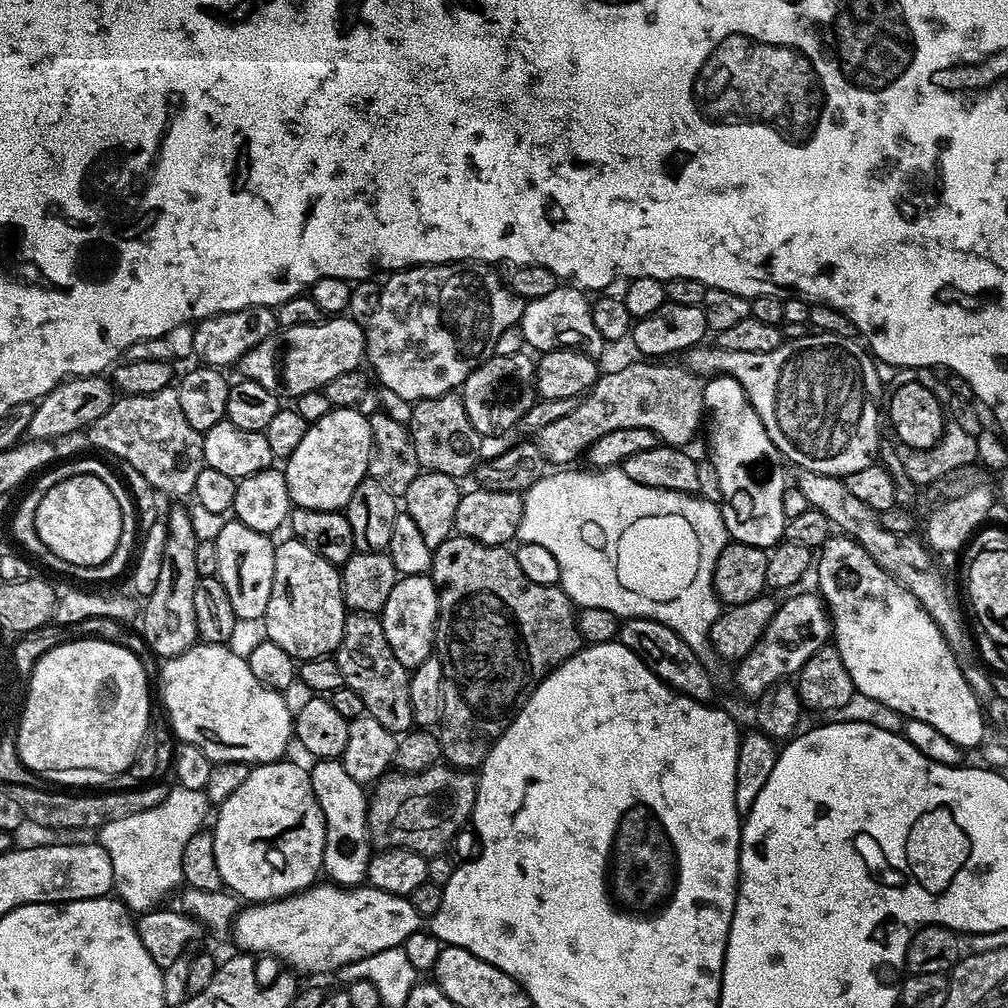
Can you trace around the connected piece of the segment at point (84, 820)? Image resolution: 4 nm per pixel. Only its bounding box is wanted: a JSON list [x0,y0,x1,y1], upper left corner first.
[2,782,169,830]

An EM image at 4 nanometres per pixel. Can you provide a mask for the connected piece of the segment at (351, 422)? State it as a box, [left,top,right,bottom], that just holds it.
[282,408,372,512]

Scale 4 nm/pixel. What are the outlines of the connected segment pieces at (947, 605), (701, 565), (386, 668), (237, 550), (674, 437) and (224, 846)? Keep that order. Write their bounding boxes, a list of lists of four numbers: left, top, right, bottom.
[[798,471,993,702],[516,467,730,658],[334,611,413,734],[216,519,276,621],[534,362,706,466],[211,758,326,901]]

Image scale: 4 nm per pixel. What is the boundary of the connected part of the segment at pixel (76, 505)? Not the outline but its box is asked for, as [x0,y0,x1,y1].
[34,476,122,570]

